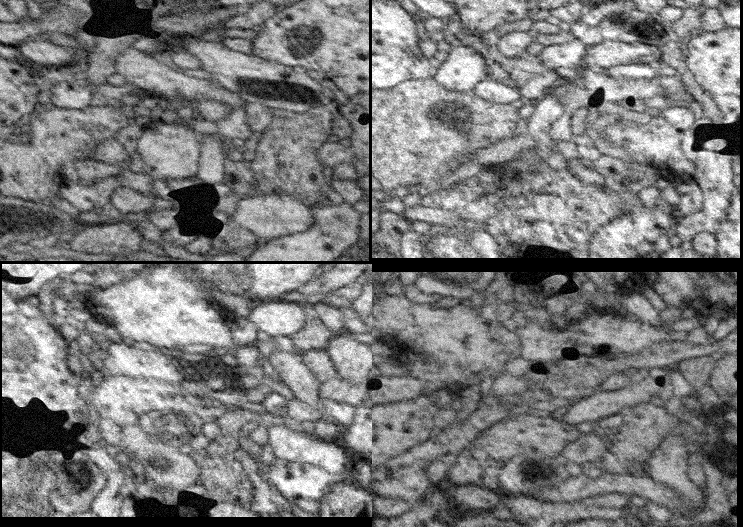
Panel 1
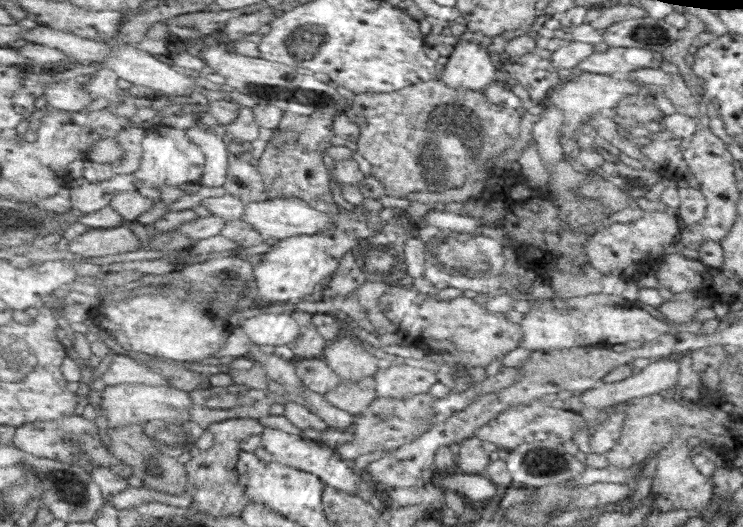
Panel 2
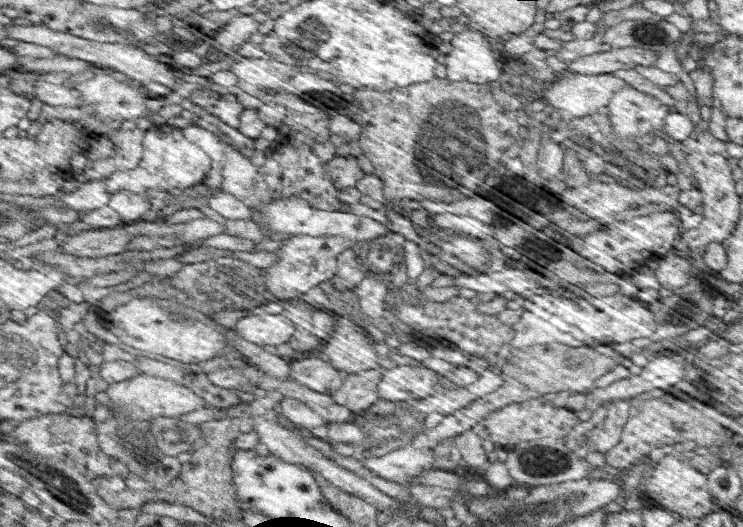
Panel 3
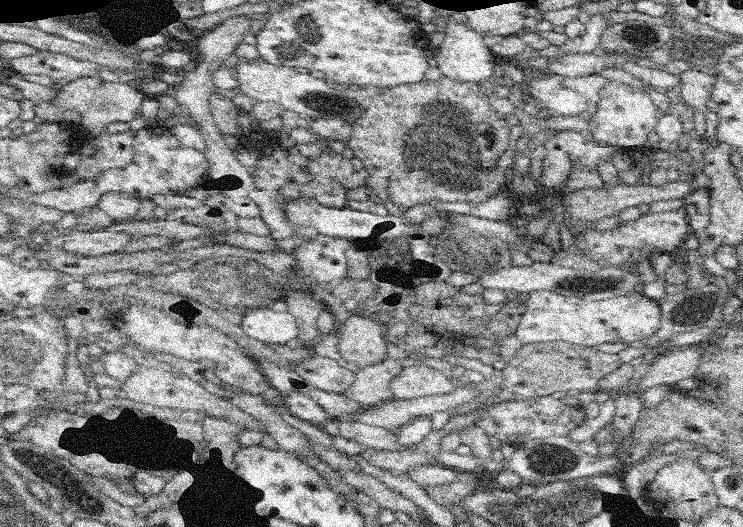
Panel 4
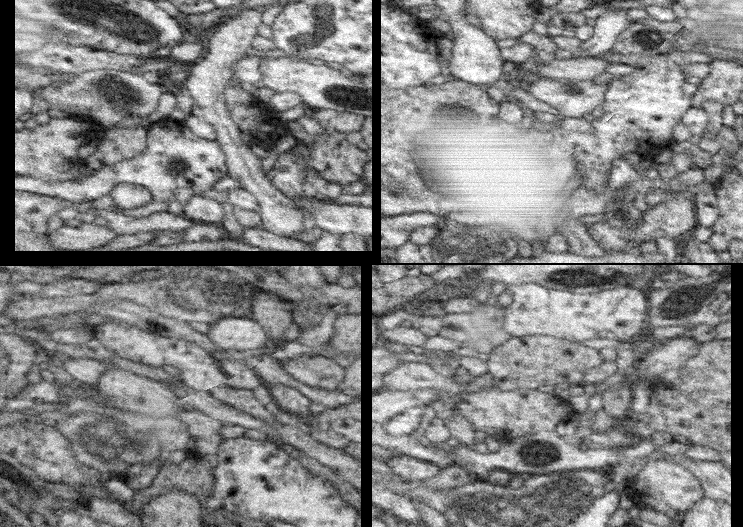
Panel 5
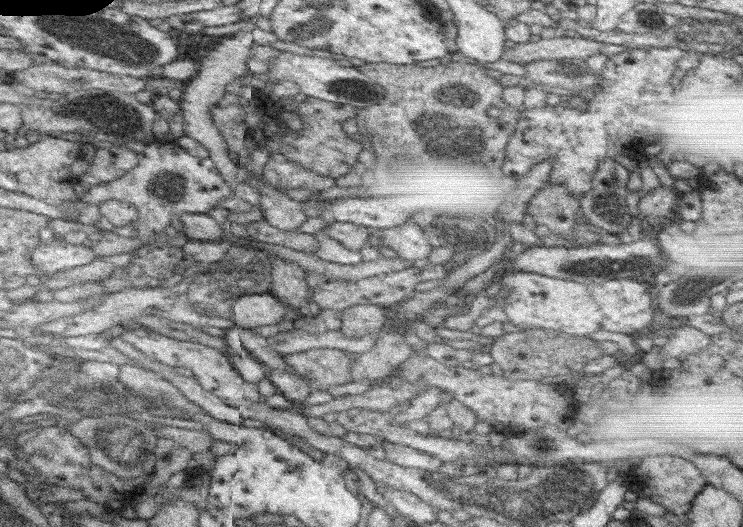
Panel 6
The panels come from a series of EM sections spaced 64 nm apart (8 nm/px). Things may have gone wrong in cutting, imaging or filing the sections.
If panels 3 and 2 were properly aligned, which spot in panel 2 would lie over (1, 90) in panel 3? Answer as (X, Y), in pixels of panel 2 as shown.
(1, 90)

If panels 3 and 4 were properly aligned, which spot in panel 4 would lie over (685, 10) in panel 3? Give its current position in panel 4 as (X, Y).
(676, 11)

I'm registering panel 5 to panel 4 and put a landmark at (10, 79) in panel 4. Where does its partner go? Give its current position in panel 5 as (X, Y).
(25, 72)

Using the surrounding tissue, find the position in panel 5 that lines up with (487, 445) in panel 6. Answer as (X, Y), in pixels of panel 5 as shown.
(482, 453)

